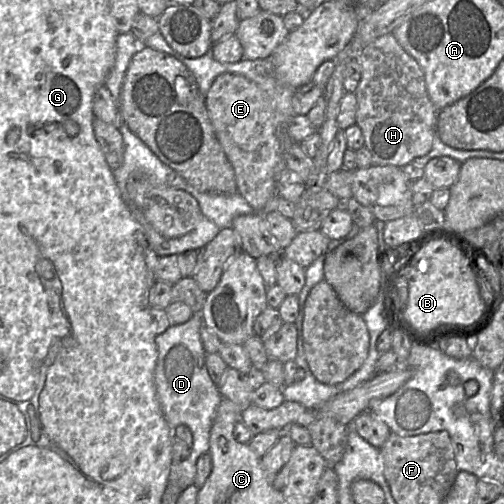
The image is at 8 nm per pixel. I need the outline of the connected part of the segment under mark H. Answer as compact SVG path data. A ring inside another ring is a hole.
M392 33L385 34L365 45L358 54L361 79L354 91L357 100L356 125L364 137L374 166L403 166L430 152L436 134L438 110L430 100L425 76L418 62L397 42Z

